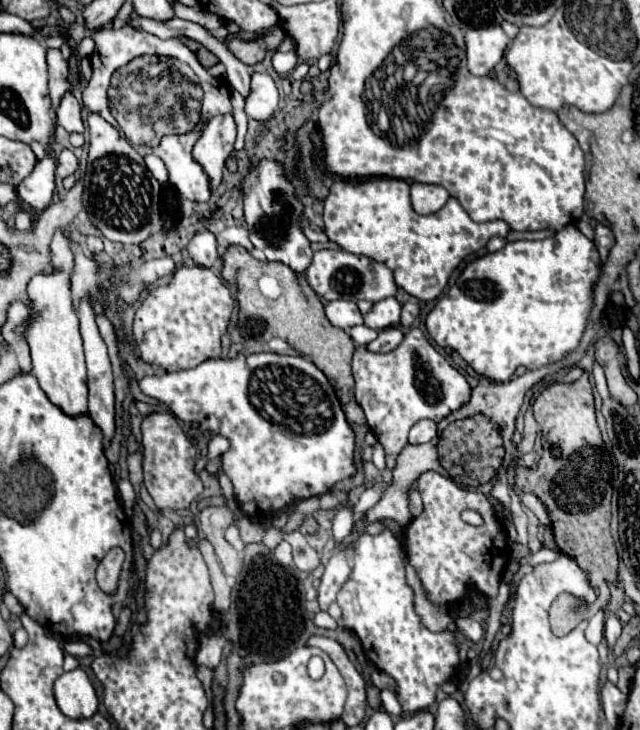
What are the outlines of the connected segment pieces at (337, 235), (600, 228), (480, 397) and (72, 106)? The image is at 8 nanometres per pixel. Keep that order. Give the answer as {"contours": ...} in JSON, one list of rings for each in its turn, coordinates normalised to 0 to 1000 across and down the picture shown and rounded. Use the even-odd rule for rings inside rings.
{"contours":[[[[583,241],[570,247],[536,247],[536,244],[523,247],[514,260],[514,268],[508,271],[505,301],[508,301],[508,318],[514,329],[527,332],[536,342],[548,348],[573,351],[580,356],[602,362],[614,373],[617,389],[623,395],[630,395],[636,403],[648,405],[652,411],[664,411],[664,414],[680,411],[692,400],[705,373],[723,359],[730,348],[752,342],[767,323],[789,326],[795,318],[795,310],[786,301],[739,304],[714,271],[702,271],[686,290],[658,296],[642,285],[639,252],[633,247],[595,244],[595,241]]],[[[933,307],[933,312],[930,312],[930,329],[927,329],[927,332],[930,332],[930,337],[933,337],[933,345],[936,345],[939,353],[945,356],[952,340],[961,334],[961,326],[958,326],[958,318],[955,318],[948,310]]],[[[870,496],[870,499],[855,499],[852,504],[839,504],[839,507],[827,507],[820,510],[817,515],[808,515],[805,521],[795,521],[795,526],[777,526],[777,523],[767,523],[761,529],[742,529],[739,537],[736,537],[736,548],[730,553],[723,553],[714,564],[702,567],[695,575],[689,575],[683,584],[686,584],[686,592],[708,575],[717,575],[717,573],[730,573],[730,570],[739,570],[745,564],[758,567],[767,573],[767,578],[773,578],[780,586],[783,586],[783,595],[786,595],[786,603],[789,603],[789,625],[786,627],[786,636],[783,641],[794,641],[800,632],[802,622],[805,619],[805,611],[800,604],[802,592],[806,589],[806,574],[814,560],[814,553],[817,553],[817,545],[820,545],[820,537],[839,526],[848,515],[855,512],[864,512],[870,507],[877,507],[883,501],[883,496]]],[[[105,126],[95,137],[95,145],[89,151],[89,170],[98,173],[105,181],[130,184],[130,178],[133,178],[130,164],[127,164],[127,145],[111,126]]]]}

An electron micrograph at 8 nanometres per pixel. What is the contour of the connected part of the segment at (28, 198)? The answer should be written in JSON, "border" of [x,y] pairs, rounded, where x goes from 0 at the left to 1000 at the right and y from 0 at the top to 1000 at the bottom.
{"border":[[[86,189],[70,200],[67,219],[58,222],[55,233],[30,252],[27,266],[30,271],[52,288],[52,307],[58,296],[80,279],[86,266],[86,208],[83,208]]]}

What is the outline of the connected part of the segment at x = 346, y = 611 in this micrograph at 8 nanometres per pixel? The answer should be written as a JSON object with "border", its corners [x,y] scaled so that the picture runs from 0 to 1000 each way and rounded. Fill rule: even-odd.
{"border":[[[605,723],[586,734],[561,734],[552,784],[533,805],[533,847],[527,855],[555,866],[567,890],[583,893],[583,910],[617,929],[620,956],[639,978],[667,973],[680,962],[686,937],[698,934],[717,910],[708,866],[670,866],[648,841],[645,811],[633,800],[627,745]]]}

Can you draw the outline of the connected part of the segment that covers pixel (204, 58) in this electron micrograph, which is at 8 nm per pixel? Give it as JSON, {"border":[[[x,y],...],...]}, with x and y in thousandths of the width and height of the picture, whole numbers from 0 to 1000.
{"border":[[[283,52],[283,58],[289,60],[289,63],[295,63],[305,74],[308,74],[308,79],[311,79],[311,85],[320,90],[320,93],[327,93],[327,90],[336,90],[342,82],[339,82],[339,77],[333,77],[317,60],[308,60],[305,55],[295,55],[295,52]]]}

